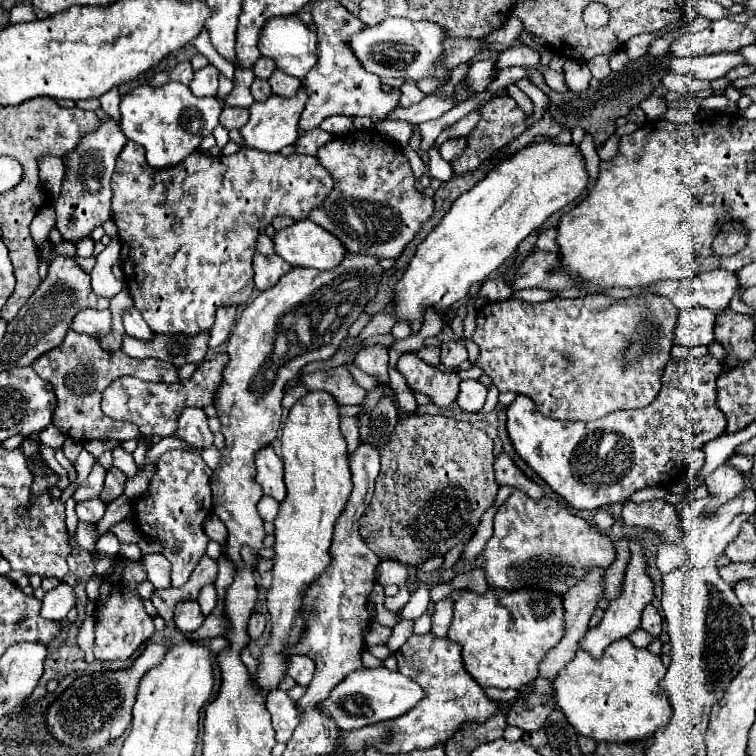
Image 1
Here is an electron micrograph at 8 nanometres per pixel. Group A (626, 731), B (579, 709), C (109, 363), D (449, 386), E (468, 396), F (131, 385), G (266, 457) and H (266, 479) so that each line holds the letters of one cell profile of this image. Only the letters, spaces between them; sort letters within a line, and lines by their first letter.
A B
C
D
E
F
G H

